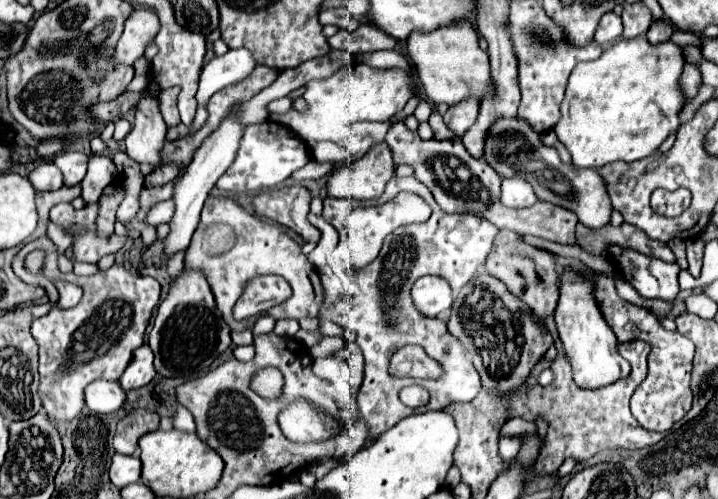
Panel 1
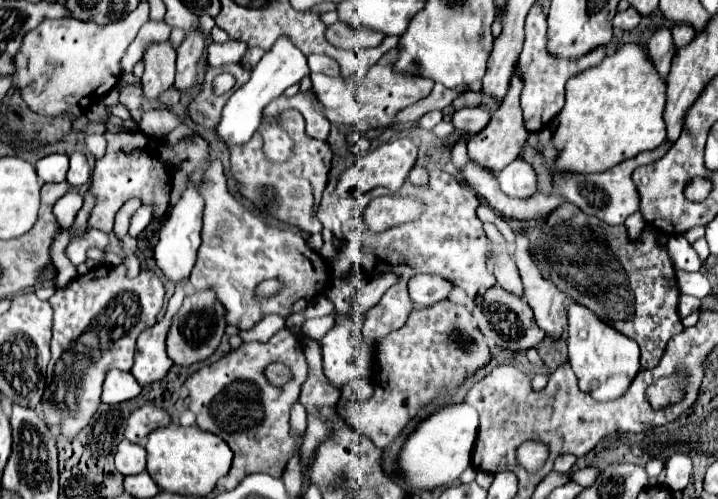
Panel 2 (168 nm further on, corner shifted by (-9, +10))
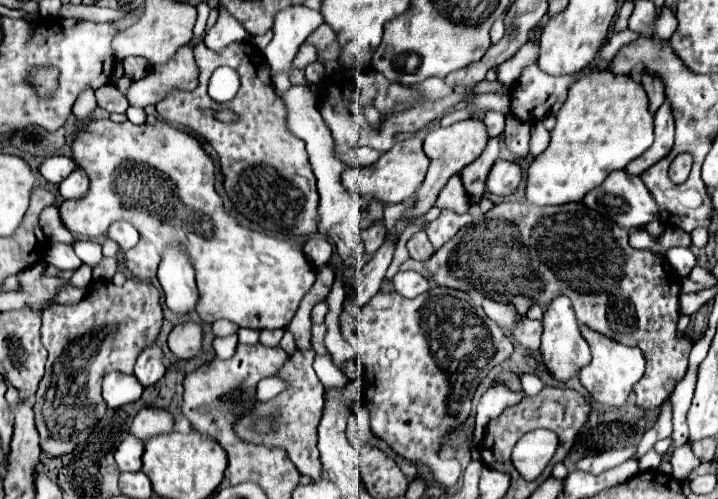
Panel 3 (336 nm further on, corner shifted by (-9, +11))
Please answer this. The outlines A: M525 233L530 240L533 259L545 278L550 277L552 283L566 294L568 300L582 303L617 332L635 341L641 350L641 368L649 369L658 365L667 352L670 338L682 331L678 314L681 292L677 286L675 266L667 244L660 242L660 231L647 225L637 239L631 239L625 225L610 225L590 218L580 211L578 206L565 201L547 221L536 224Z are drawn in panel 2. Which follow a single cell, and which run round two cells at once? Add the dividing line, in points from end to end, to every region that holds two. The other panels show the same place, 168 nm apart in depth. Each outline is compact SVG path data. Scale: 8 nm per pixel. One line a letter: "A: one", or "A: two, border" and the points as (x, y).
A: one

